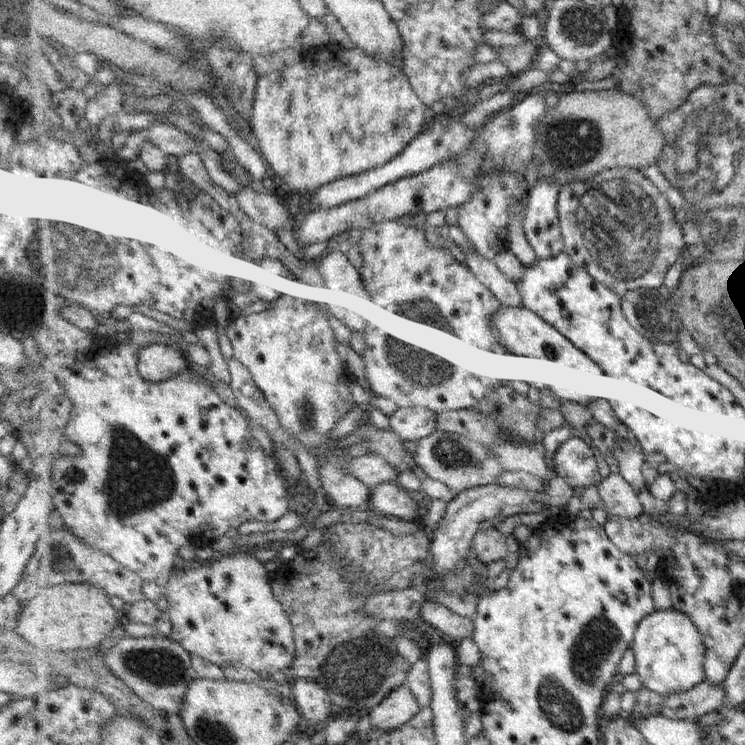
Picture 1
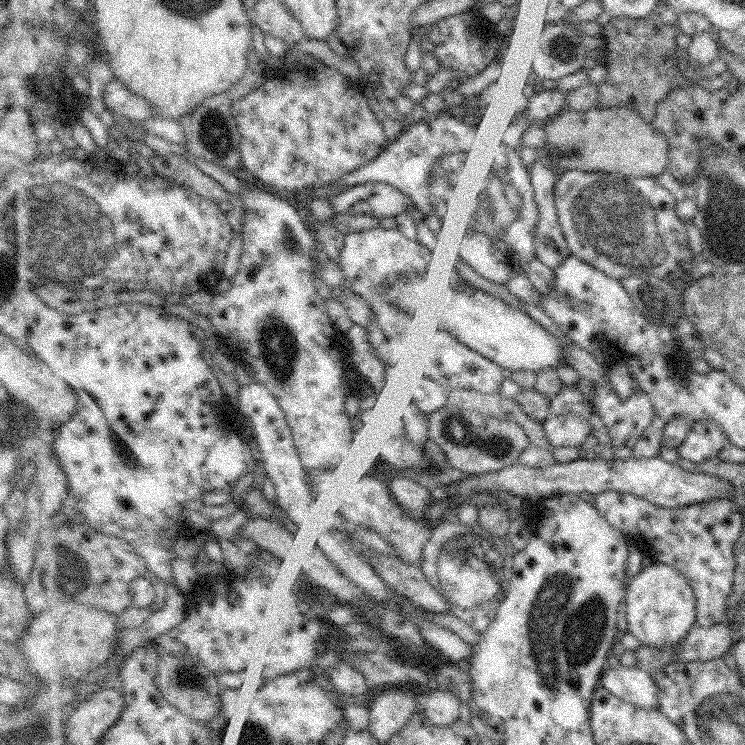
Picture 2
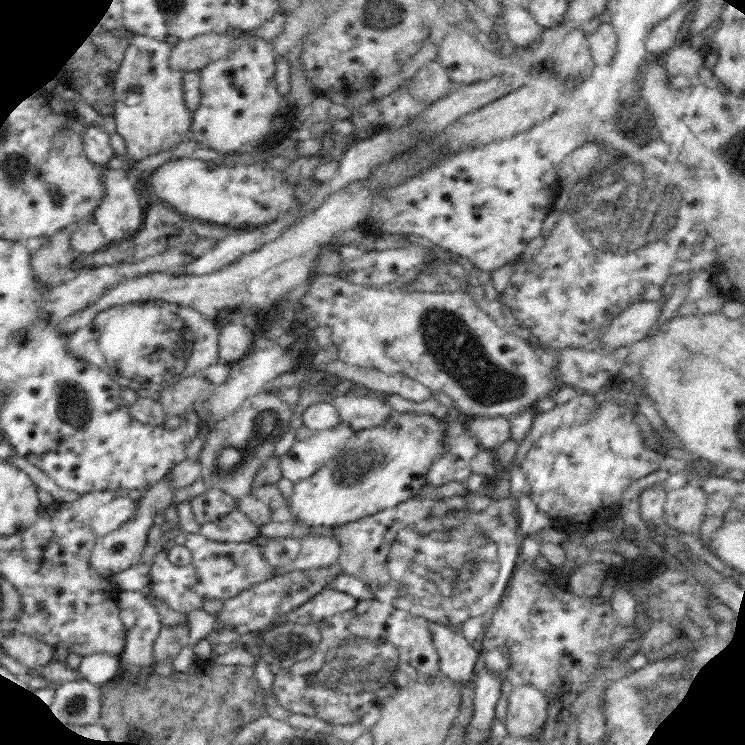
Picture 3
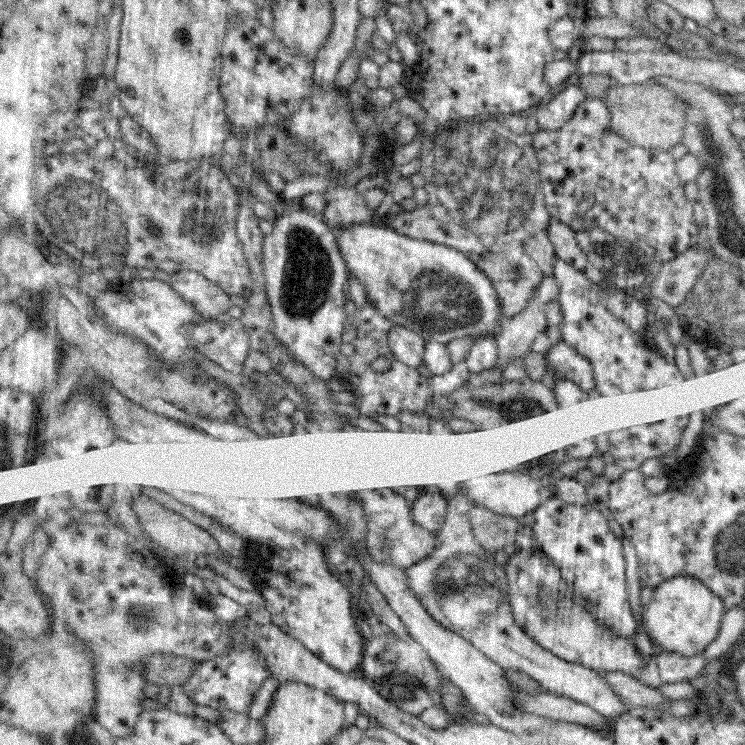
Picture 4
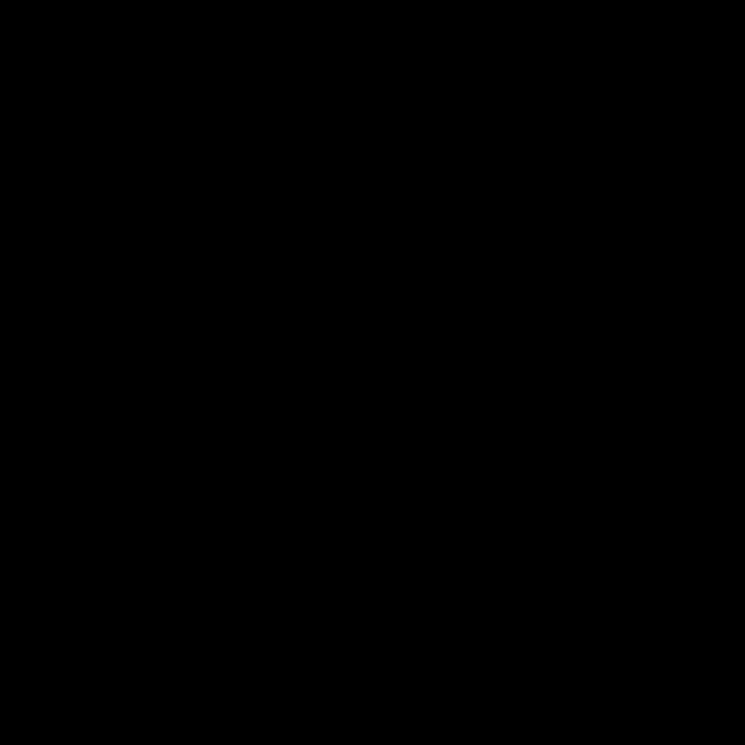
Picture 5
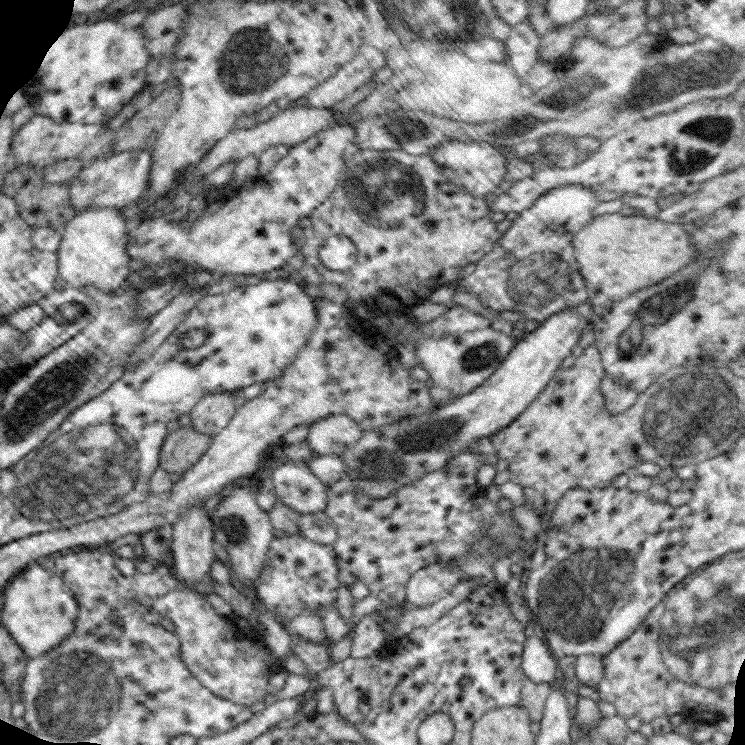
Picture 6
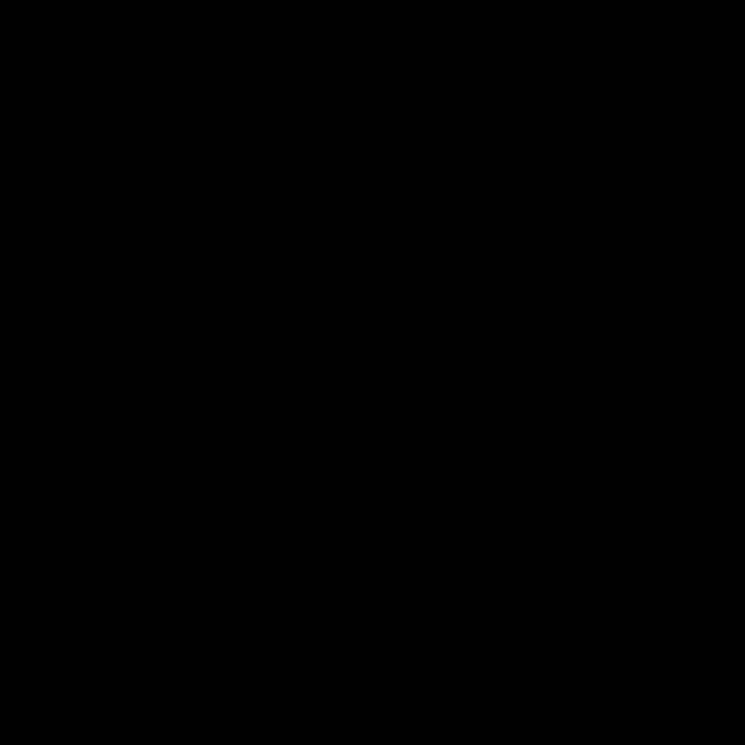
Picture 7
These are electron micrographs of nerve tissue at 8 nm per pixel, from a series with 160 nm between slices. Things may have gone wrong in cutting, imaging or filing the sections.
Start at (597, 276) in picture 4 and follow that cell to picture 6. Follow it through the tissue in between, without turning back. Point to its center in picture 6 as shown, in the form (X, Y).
(426, 587)

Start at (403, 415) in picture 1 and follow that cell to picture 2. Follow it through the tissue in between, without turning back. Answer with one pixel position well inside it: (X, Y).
(430, 397)

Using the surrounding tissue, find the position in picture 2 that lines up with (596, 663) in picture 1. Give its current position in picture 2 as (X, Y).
(584, 635)

